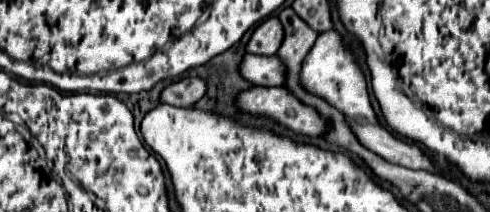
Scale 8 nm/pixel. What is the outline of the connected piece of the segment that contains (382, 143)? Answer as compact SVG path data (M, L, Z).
M325 31L317 37L309 55L303 59L299 81L311 95L325 99L331 107L341 111L345 115L345 121L349 123L351 131L359 139L359 143L365 145L375 155L379 155L395 165L403 165L409 169L427 169L431 173L437 173L437 169L431 165L429 157L417 145L407 145L407 143L399 141L383 125L379 125L379 121L373 113L373 107L369 103L365 75L361 73L359 65L355 63L355 57L345 49L341 37L335 31Z

